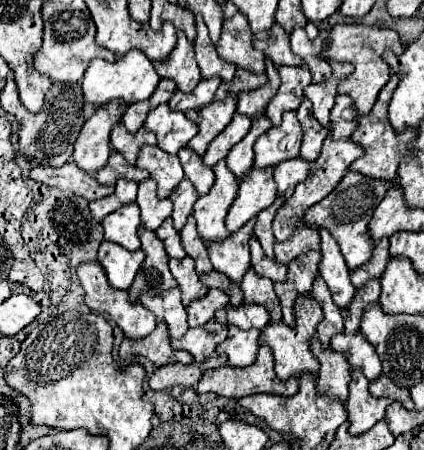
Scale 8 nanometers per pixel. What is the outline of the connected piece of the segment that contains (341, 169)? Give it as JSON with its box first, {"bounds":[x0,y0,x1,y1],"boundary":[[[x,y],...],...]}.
{"bounds":[273,95,363,241],"boundary":[[[337,95],[337,97],[335,97],[335,105],[333,105],[333,109],[331,109],[329,135],[327,135],[327,139],[323,141],[323,149],[321,149],[317,161],[313,163],[309,177],[307,177],[305,181],[301,181],[301,185],[295,187],[293,195],[281,205],[281,209],[277,211],[277,215],[275,215],[275,219],[273,219],[273,235],[275,235],[277,241],[287,241],[287,239],[295,233],[299,221],[303,219],[303,213],[305,213],[311,205],[315,205],[315,203],[319,203],[321,199],[325,199],[325,197],[337,187],[337,183],[343,179],[343,175],[347,173],[349,165],[351,165],[357,157],[363,155],[363,149],[361,149],[359,145],[351,143],[351,139],[349,139],[351,133],[357,129],[357,121],[359,121],[359,115],[355,113],[355,107],[353,107],[353,103],[351,103],[351,97],[349,97],[349,95]]]}

